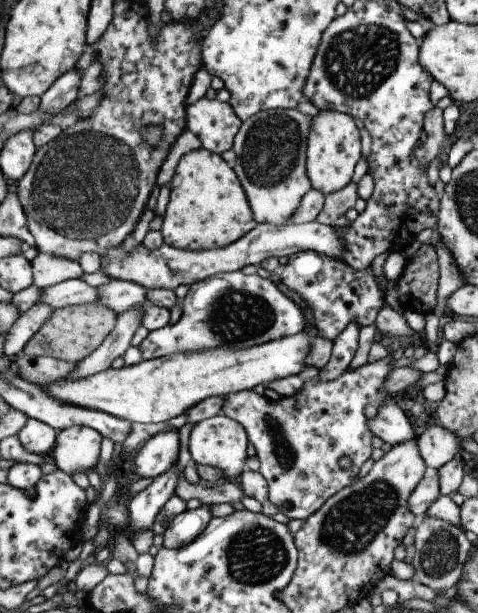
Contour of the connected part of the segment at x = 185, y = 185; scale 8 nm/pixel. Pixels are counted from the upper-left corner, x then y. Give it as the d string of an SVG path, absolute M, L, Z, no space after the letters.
M200 148L180 157L167 183L169 199L159 232L163 243L183 250L211 250L230 245L257 223L236 174L215 154Z

